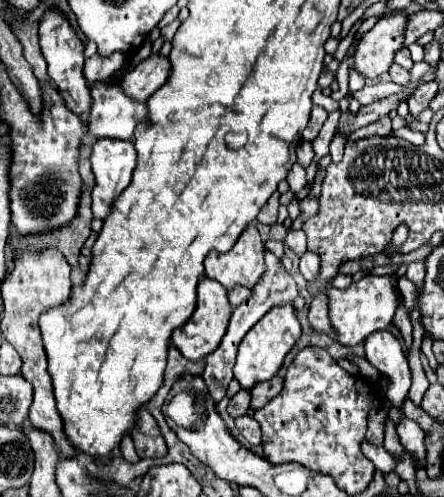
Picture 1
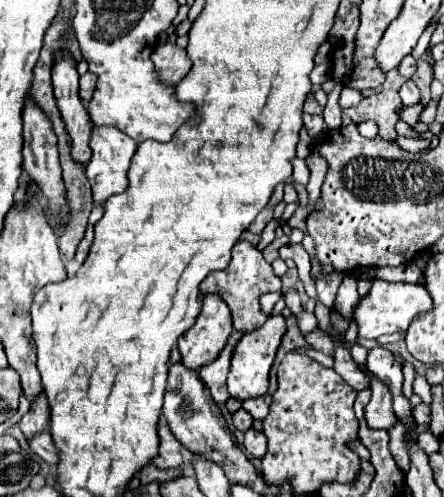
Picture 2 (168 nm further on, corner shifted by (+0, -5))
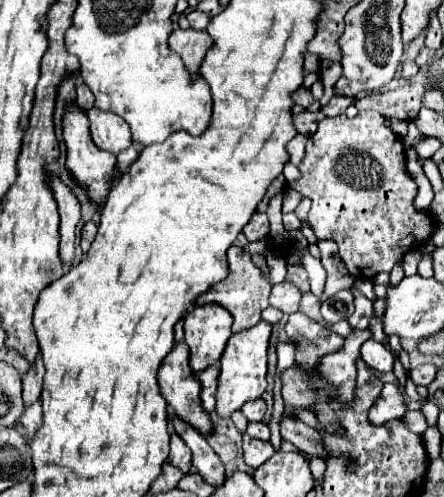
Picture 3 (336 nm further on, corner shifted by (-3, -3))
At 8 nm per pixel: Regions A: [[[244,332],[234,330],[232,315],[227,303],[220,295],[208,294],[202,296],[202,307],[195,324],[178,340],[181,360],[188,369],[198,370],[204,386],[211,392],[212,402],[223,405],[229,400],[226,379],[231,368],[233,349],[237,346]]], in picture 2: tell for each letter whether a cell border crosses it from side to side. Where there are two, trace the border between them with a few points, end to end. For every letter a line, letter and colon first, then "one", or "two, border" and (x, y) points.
A: two, border (234, 330), (216, 357), (197, 369)

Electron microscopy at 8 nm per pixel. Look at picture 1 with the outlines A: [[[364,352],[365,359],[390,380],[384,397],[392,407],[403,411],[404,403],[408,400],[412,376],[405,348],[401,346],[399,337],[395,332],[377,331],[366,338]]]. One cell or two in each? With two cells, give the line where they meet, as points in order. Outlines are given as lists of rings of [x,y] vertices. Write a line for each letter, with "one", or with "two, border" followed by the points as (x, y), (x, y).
A: one

